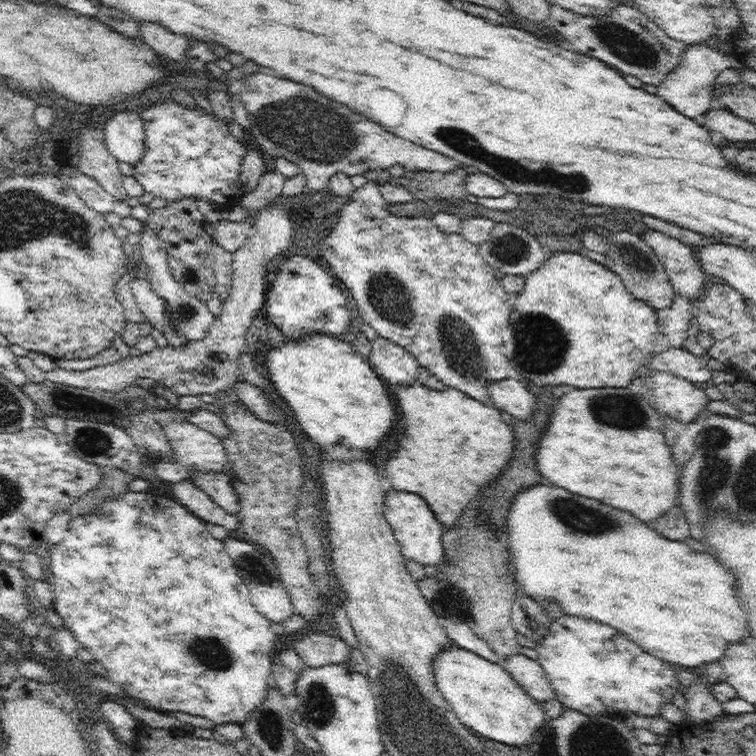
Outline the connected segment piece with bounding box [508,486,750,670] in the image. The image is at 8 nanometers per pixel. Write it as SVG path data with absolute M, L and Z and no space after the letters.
M534 486L534 488L528 488L528 490L522 490L522 492L520 492L520 493L517 493L517 494L518 494L518 496L516 496L516 500L514 500L514 506L512 506L512 508L510 508L510 516L508 516L508 528L510 528L510 544L512 544L512 550L514 550L514 554L512 554L512 560L510 560L510 562L512 562L512 568L514 568L514 574L516 574L516 578L514 578L514 581L516 581L516 587L518 587L518 590L519 590L519 592L521 592L521 594L525 594L525 595L528 595L528 596L529 596L529 597L532 597L532 598L536 598L536 597L540 597L540 599L548 599L548 598L552 598L552 600L548 600L548 601L554 601L554 603L560 603L560 609L562 609L562 612L563 612L563 614L564 614L564 615L574 615L574 616L578 616L578 617L582 617L582 618L594 618L594 620L597 620L597 621L598 621L598 622L604 622L604 624L610 624L610 626L614 626L614 628L616 628L616 630L620 630L620 632L624 632L624 634L628 634L628 636L630 636L630 638L632 638L632 640L634 640L634 642L635 642L635 643L636 643L636 644L638 644L638 646L640 646L640 648L642 648L642 649L644 649L644 651L646 651L646 652L648 652L648 653L650 653L650 654L653 654L653 655L654 655L654 656L656 656L656 658L660 658L660 659L662 659L662 660L663 660L663 661L666 661L666 662L669 662L669 663L672 663L672 664L673 664L673 665L675 665L675 666L677 666L677 667L679 667L679 668L684 668L684 667L691 667L691 668L692 668L692 669L693 669L693 670L696 670L696 668L698 668L698 667L699 667L699 666L700 666L700 665L704 665L704 664L708 664L708 663L710 663L710 662L719 662L719 660L720 660L720 658L723 658L723 656L724 656L724 654L726 654L726 648L728 648L728 646L730 646L730 644L740 644L740 642L745 642L745 641L746 641L746 638L748 638L748 636L750 636L750 629L748 629L748 615L746 615L746 611L744 611L744 607L742 607L742 603L740 603L740 599L739 599L739 598L738 598L738 585L736 585L736 575L734 575L734 573L732 573L732 571L730 571L730 569L728 569L728 567L724 567L724 565L722 565L722 563L720 563L720 561L718 561L718 559L716 559L716 556L714 556L714 555L712 555L712 554L709 554L709 553L706 553L706 551L705 551L705 550L702 550L702 551L697 551L697 550L694 550L694 549L693 549L693 548L692 548L692 547L691 547L691 546L690 546L690 545L689 545L689 544L688 544L688 543L687 543L687 540L682 540L682 541L680 541L680 540L678 540L678 541L674 541L674 540L668 540L668 539L667 539L667 538L662 538L662 536L660 536L660 534L656 534L656 532L654 532L654 530L652 530L652 528L653 528L653 527L652 527L652 525L649 525L649 524L647 524L647 523L646 523L646 522L644 522L644 521L642 521L642 520L640 520L640 519L639 519L639 518L638 518L638 517L637 517L637 516L634 516L634 514L632 514L632 513L629 513L629 512L624 512L624 510L616 510L616 508L612 508L612 506L606 506L606 504L602 504L602 502L598 502L598 500L590 500L590 498L584 498L584 496L576 496L576 494L572 494L572 492L568 492L568 490L564 490L564 488L558 488L558 486L554 486L554 488L550 488L550 486Z

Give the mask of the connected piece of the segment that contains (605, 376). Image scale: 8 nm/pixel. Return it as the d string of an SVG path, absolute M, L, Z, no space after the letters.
M558 252L551 258L546 259L546 262L528 274L525 278L524 289L515 296L512 312L510 314L509 328L514 334L514 356L510 358L512 368L518 372L519 378L526 378L536 386L564 386L570 384L574 388L596 388L604 386L628 386L636 383L635 381L646 372L648 364L657 356L654 352L656 340L660 337L658 330L658 317L656 317L656 309L648 306L647 302L634 298L626 289L624 282L620 276L616 275L612 269L596 263L581 254L570 252Z

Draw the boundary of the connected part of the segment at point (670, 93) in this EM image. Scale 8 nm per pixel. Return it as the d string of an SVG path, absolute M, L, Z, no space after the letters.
M705 41L698 42L698 44L690 44L682 52L680 64L657 87L657 95L680 114L686 114L688 118L696 120L696 118L704 116L706 110L711 110L716 106L712 94L715 78L726 68L733 68L739 71L744 68L744 64L735 54L731 53L723 56L719 51L711 49Z

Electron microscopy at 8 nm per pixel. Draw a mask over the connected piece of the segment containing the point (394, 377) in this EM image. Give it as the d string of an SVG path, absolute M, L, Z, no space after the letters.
M379 335L371 342L368 360L380 378L394 386L410 386L417 381L420 366L412 354Z

